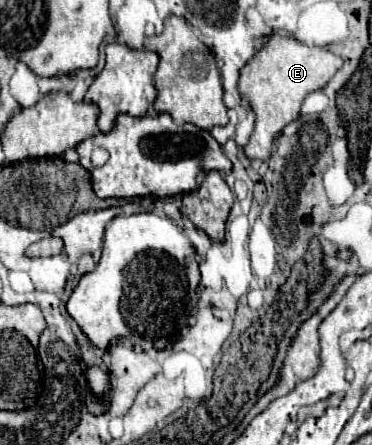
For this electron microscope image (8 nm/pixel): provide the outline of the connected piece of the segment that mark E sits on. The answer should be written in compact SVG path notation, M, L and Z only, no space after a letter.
M274 33L272 37L268 37L268 41L254 55L254 59L246 63L238 81L242 95L246 97L246 101L250 103L256 115L254 133L248 145L244 147L246 157L250 161L268 159L272 153L274 139L290 121L298 119L304 97L316 89L322 89L340 67L342 67L342 59L324 47L308 47L280 33Z

